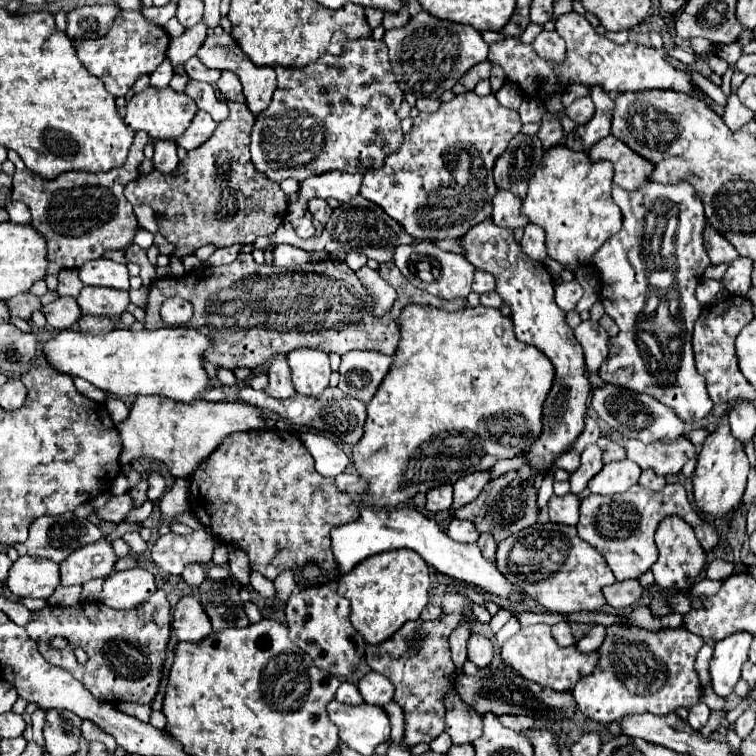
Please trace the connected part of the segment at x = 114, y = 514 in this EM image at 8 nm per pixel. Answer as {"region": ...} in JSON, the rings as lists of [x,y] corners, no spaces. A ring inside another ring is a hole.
{"region":[[[125,493],[125,495],[111,495],[111,499],[105,503],[103,509],[97,509],[97,517],[101,521],[109,521],[113,525],[119,523],[119,517],[125,517],[129,513],[129,509],[133,507],[133,501],[131,497]],[[121,513],[121,515],[119,515]]]}

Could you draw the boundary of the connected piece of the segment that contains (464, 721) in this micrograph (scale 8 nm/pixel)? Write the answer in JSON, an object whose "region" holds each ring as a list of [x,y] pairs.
{"region":[[[455,689],[447,693],[445,707],[445,731],[451,735],[455,745],[473,743],[481,737],[481,717],[473,711],[473,707],[465,707],[465,703],[461,703],[461,697],[455,693]]]}

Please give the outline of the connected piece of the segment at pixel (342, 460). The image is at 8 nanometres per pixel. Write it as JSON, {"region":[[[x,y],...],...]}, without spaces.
{"region":[[[301,433],[301,441],[305,443],[305,449],[313,455],[317,473],[321,473],[323,477],[337,477],[339,473],[347,471],[349,455],[331,439],[315,433]]]}

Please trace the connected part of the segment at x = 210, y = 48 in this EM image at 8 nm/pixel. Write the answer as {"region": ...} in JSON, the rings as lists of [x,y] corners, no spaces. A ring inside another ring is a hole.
{"region":[[[217,31],[217,33],[211,33],[207,35],[203,47],[197,51],[197,57],[203,61],[205,67],[209,69],[221,69],[221,71],[233,71],[241,85],[243,85],[243,95],[245,95],[245,105],[247,109],[253,113],[253,115],[259,115],[263,113],[269,103],[271,103],[271,97],[273,97],[273,91],[275,91],[275,71],[271,67],[257,67],[239,47],[237,43],[233,43],[233,37],[225,31]]]}

